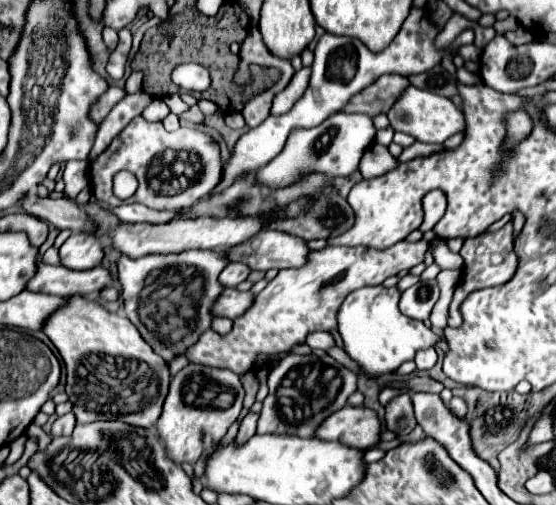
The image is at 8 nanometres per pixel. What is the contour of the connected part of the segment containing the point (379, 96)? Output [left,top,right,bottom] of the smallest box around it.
[345,74,409,116]

